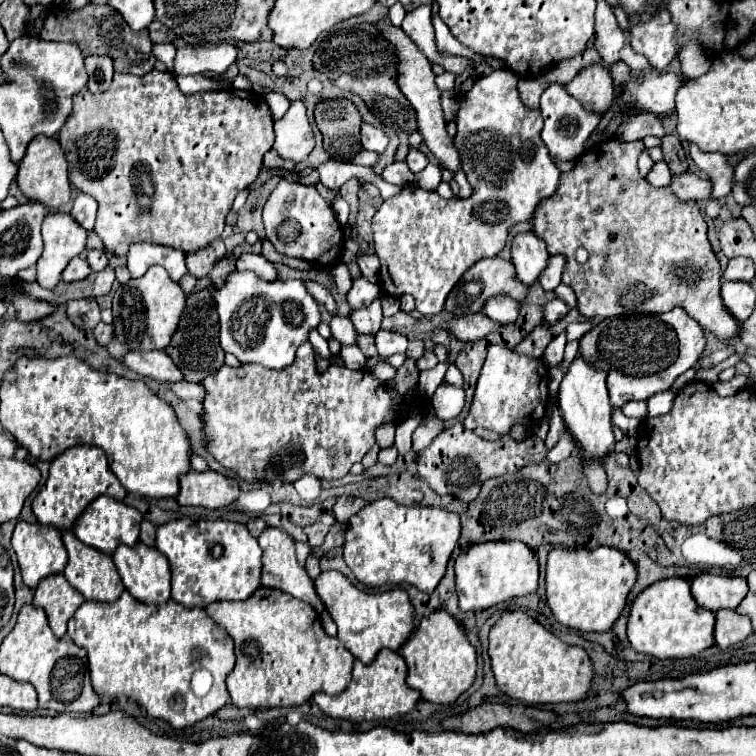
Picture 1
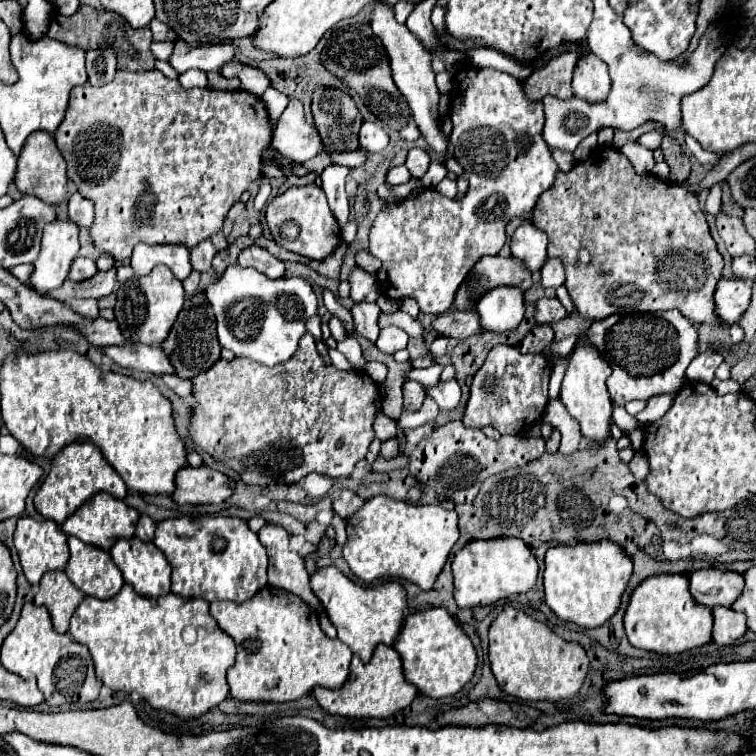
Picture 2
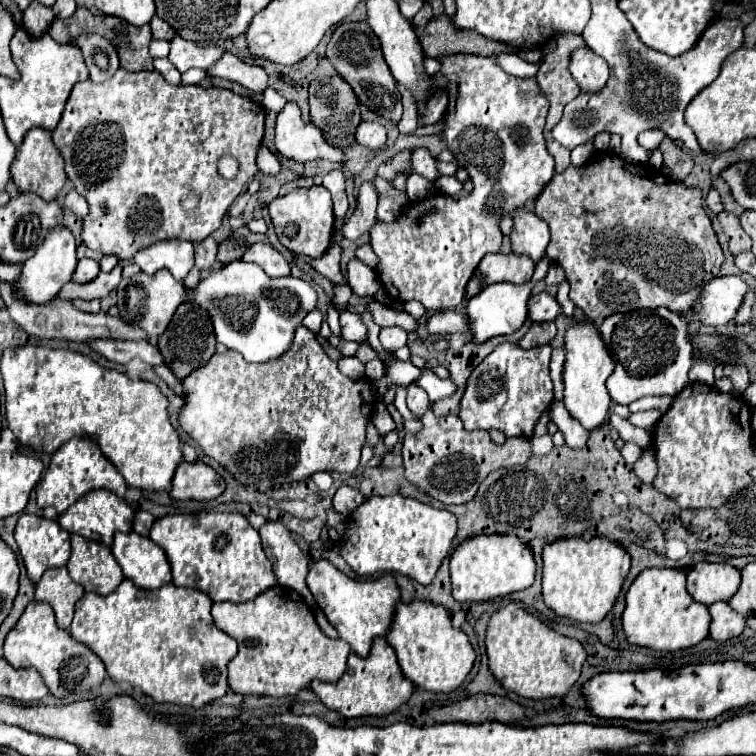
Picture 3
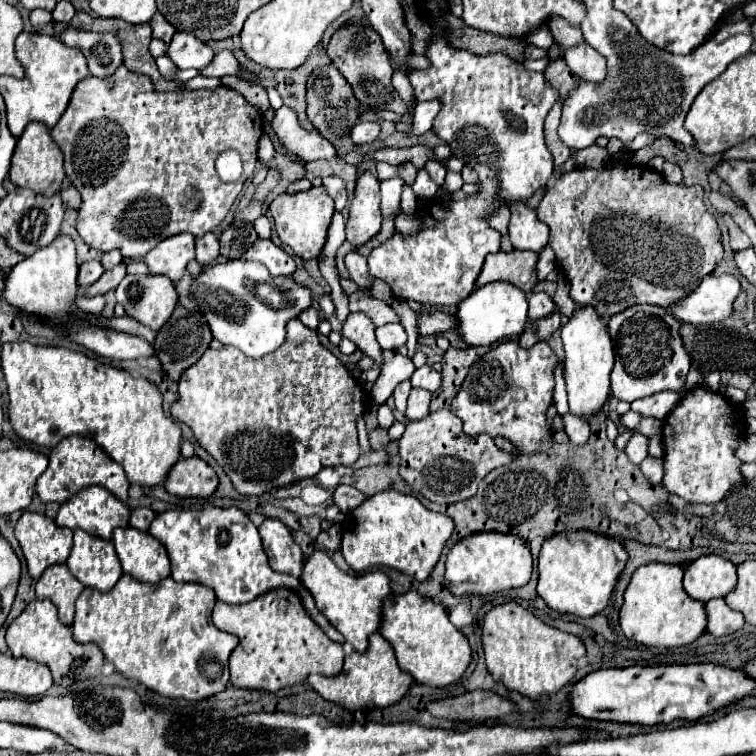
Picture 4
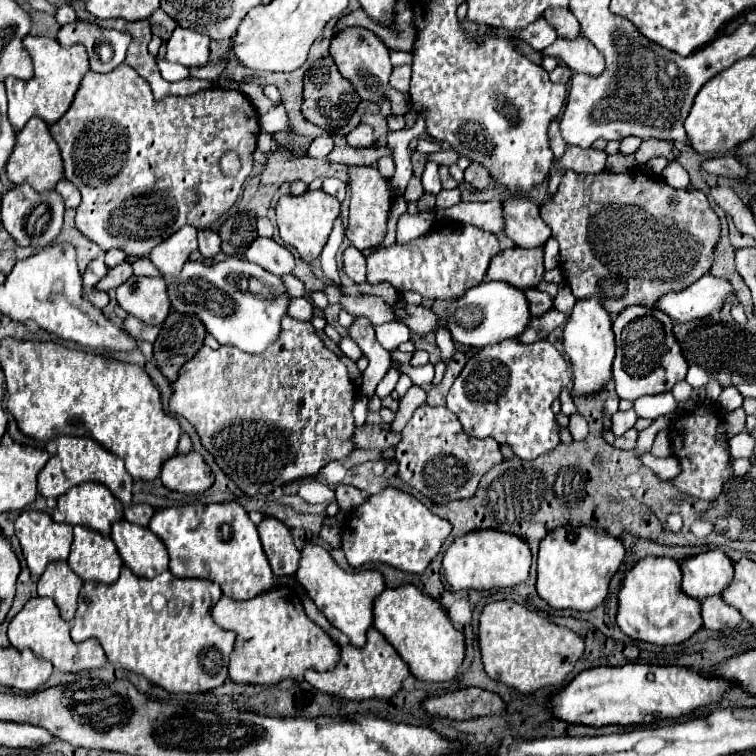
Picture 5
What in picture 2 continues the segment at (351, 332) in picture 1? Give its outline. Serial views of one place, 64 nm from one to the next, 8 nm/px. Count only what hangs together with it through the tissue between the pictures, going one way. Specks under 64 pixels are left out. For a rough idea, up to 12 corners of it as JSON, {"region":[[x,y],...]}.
{"region":[[336,316],[330,318],[328,326],[336,342],[350,336],[344,322]]}

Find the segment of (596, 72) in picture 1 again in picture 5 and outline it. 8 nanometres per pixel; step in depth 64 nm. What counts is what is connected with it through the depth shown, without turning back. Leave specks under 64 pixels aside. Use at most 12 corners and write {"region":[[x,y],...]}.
{"region":[[584,36],[558,38],[541,53],[574,72],[600,76],[604,56]]}

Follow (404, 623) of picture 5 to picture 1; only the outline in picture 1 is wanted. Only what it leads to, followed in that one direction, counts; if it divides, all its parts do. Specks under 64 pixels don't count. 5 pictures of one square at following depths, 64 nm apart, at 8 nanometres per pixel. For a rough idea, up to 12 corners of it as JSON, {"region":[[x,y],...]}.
{"region":[[444,610],[400,648],[422,700],[452,704],[476,680],[476,650]]}

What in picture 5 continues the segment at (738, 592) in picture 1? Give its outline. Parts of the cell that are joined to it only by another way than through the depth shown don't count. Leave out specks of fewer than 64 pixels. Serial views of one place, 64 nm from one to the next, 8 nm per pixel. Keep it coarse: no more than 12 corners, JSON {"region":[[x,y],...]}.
{"region":[[722,550],[684,560],[682,590],[720,596],[734,576]]}

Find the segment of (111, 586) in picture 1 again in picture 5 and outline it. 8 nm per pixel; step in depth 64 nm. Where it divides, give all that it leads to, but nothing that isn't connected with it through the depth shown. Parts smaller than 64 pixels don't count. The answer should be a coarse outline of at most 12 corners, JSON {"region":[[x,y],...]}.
{"region":[[74,526],[68,566],[112,584],[122,560],[108,536]]}

